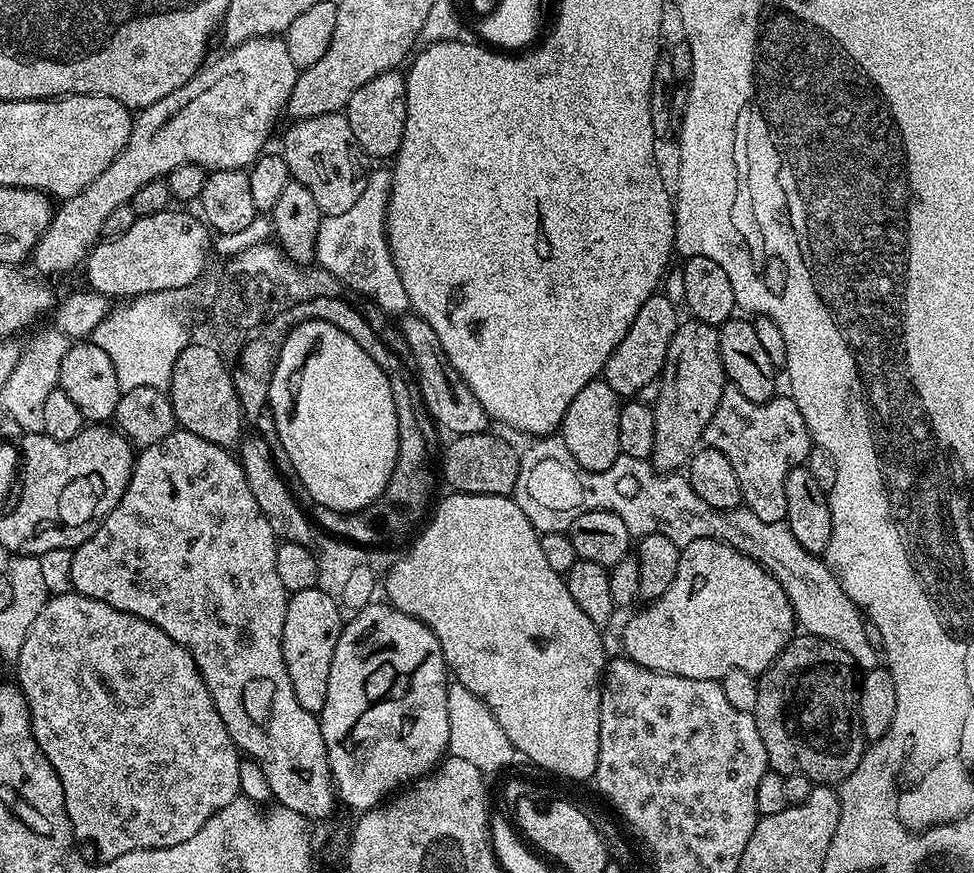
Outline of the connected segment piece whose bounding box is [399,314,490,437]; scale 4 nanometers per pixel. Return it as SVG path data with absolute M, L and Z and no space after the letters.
M415 314L405 315L400 322L400 332L404 335L409 350L412 351L412 364L416 367L417 378L420 379L418 396L419 399L420 396L424 399L433 422L438 427L452 432L453 437L489 431L490 418L486 410L480 405L478 398L474 398L470 386L460 377L458 370L454 370L454 366L448 363L442 350L442 342L438 342L438 334L434 334L430 322Z

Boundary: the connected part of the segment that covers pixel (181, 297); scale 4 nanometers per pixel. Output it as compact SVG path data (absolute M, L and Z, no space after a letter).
M183 288L148 292L144 296L133 296L121 306L113 307L98 326L94 326L90 337L91 343L96 344L106 354L110 354L110 362L114 362L114 374L118 374L118 386L121 392L129 392L140 386L167 389L174 374L174 362L178 362L178 354L190 342L188 324L184 321L184 311L188 308L189 293Z

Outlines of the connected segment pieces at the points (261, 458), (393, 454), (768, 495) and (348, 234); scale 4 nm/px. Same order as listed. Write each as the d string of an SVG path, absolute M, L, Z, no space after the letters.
M259 434L245 435L238 445L238 459L242 470L246 474L246 486L250 486L250 494L254 494L254 502L258 502L258 510L266 514L266 522L270 522L270 530L274 530L277 541L289 544L311 545L312 528L311 519L300 509L297 497L288 489L288 483L280 477L280 471L272 460L272 451Z
M303 320L300 324L295 324L284 336L284 341L280 344L280 353L274 366L274 374L270 378L270 388L268 390L268 403L266 411L274 418L274 430L278 430L278 438L282 441L282 446L293 464L294 470L300 479L300 487L312 499L313 505L329 507L331 511L354 513L370 507L387 488L387 483L391 480L394 472L396 459L399 457L399 424L398 414L395 410L394 394L392 393L392 383L389 373L386 373L338 326L330 326L330 322L325 320Z
M725 387L722 398L718 402L718 410L714 410L714 418L710 418L704 431L703 443L726 454L730 466L734 466L734 474L738 474L740 495L747 508L758 514L762 522L785 523L786 474L790 474L790 470L801 467L814 447L812 436L808 433L808 427L802 418L802 410L798 410L798 406L791 398L780 394L767 400L765 404L759 404L750 402L750 398L746 398L746 394L742 394L737 388Z
M373 167L368 174L366 190L362 190L358 202L346 210L346 214L324 216L318 226L315 263L330 270L345 289L365 296L384 312L399 317L409 311L406 286L398 278L398 266L394 266L388 249L388 203L392 189L392 174L387 167Z

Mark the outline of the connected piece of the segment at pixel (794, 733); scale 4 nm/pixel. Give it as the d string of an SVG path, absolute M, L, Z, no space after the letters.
M793 635L775 662L758 680L758 702L754 715L758 734L762 734L762 746L766 746L769 769L785 777L802 774L816 786L838 786L850 778L863 758L866 747L858 714L859 697L858 672L846 650L817 636Z

